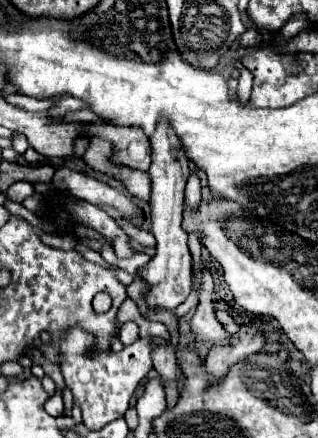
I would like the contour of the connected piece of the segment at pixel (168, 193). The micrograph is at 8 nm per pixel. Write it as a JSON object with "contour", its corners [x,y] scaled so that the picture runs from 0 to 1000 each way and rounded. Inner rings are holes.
{"contour":[[[497,292],[478,324],[478,379],[465,384],[478,411],[472,438],[472,502],[478,530],[491,539],[491,584],[440,616],[440,630],[472,648],[465,694],[503,703],[553,703],[572,694],[604,653],[604,584],[591,571],[591,530],[572,521],[579,484],[579,425],[597,402],[591,365],[566,338],[566,320],[528,301],[528,292]]]}

